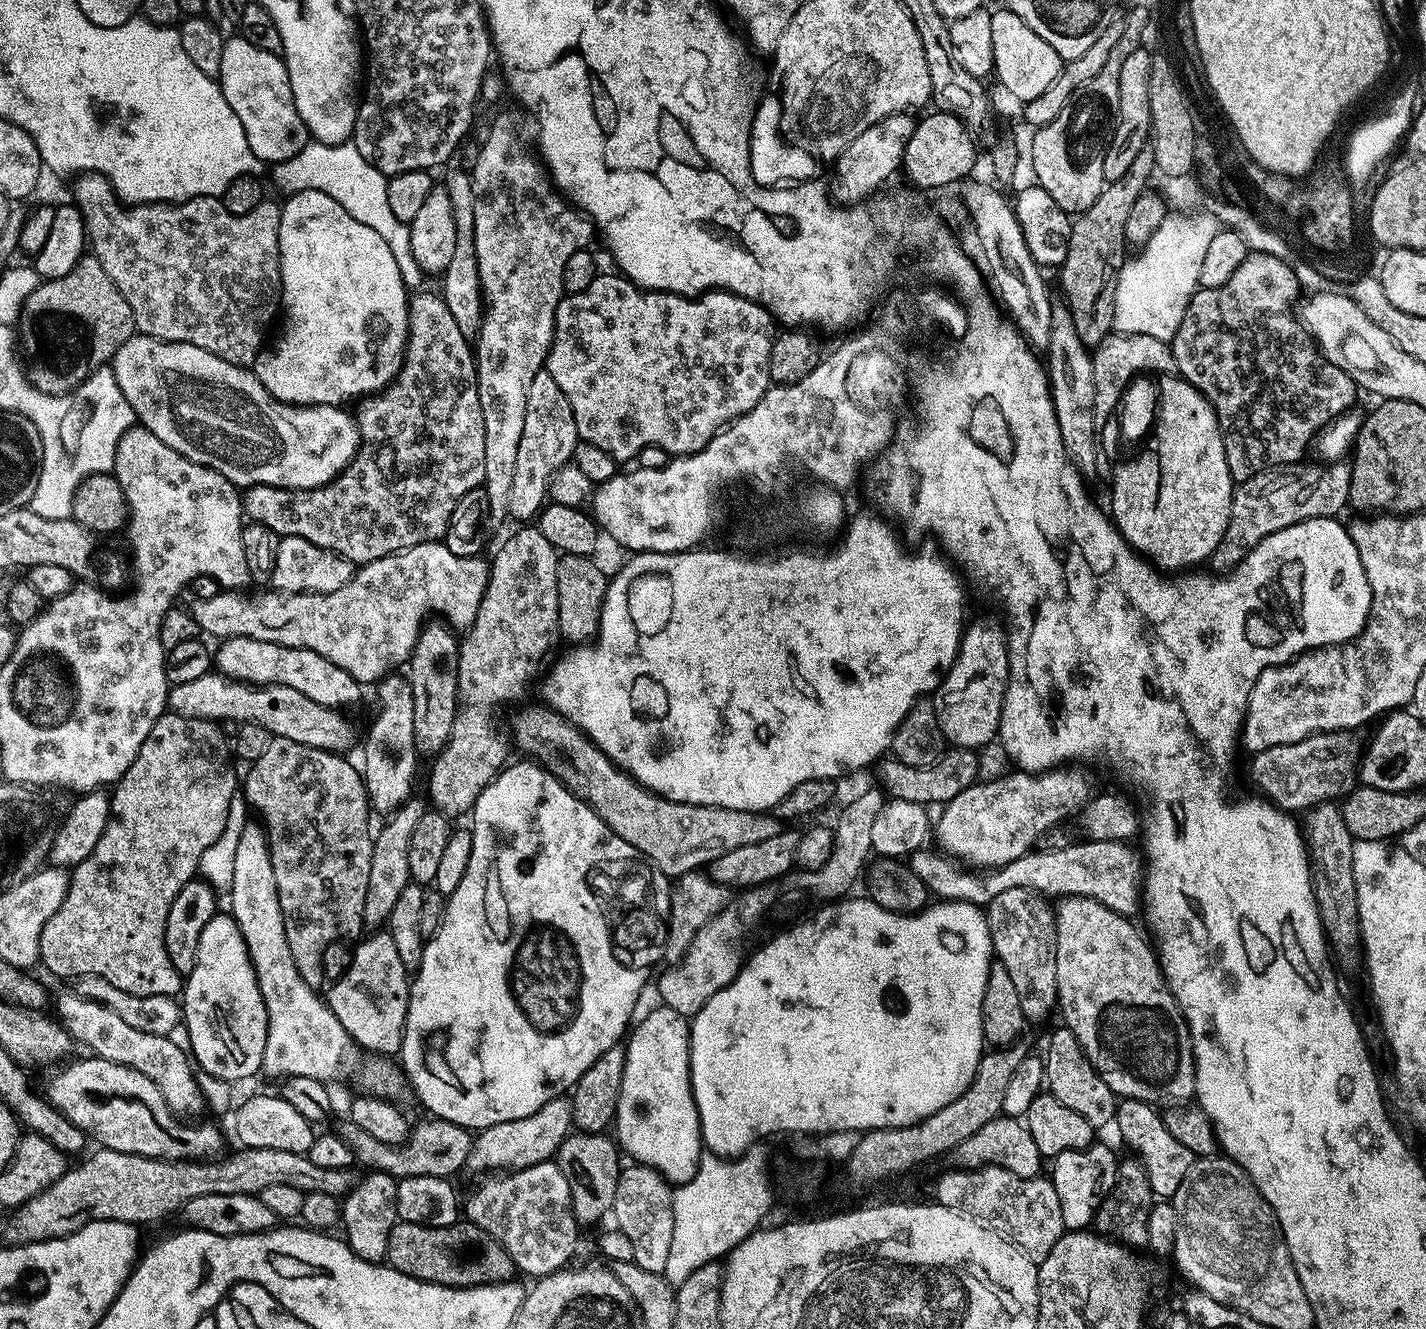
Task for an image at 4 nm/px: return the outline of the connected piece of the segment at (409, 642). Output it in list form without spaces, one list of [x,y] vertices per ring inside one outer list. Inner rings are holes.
[[[442,542],[419,544],[405,552],[395,552],[392,556],[359,565],[353,571],[350,582],[346,582],[342,590],[334,590],[330,594],[281,594],[275,590],[260,590],[257,596],[244,596],[248,594],[240,590],[221,590],[214,594],[214,598],[193,599],[190,611],[197,629],[205,637],[217,636],[217,641],[223,642],[235,636],[245,636],[291,648],[314,650],[314,654],[330,658],[334,666],[342,666],[342,670],[346,670],[346,674],[354,677],[361,686],[375,685],[411,657],[420,637],[420,629],[433,614],[443,618],[456,630],[467,630],[472,625],[488,585],[490,564],[487,559],[480,559],[479,555],[450,554]]]

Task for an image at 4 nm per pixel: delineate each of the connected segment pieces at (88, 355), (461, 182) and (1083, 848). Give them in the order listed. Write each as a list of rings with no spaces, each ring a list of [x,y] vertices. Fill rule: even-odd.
[[[86,254],[78,266],[70,270],[70,274],[41,282],[34,294],[26,298],[18,321],[18,348],[31,384],[51,396],[66,396],[91,376],[95,369],[107,365],[118,346],[125,344],[133,334],[132,311],[126,298],[122,298],[110,274],[102,270],[102,262],[98,262],[96,256]]]
[[[459,163],[447,165],[442,186],[450,194],[450,207],[454,210],[454,226],[456,241],[454,255],[450,257],[450,266],[442,274],[444,289],[442,295],[446,306],[450,306],[450,314],[454,314],[454,322],[458,322],[458,330],[469,338],[480,331],[480,323],[484,317],[484,293],[480,290],[478,274],[478,258],[474,254],[474,190],[471,175]],[[457,164],[457,165],[456,165]]]
[[[1089,840],[1084,844],[1068,844],[1065,848],[1049,846],[1045,852],[1030,851],[1001,868],[977,870],[939,850],[913,852],[910,863],[914,874],[922,878],[929,893],[941,901],[953,900],[977,906],[987,906],[998,894],[1015,888],[1025,888],[1045,898],[1085,896],[1102,902],[1110,910],[1132,918],[1142,904],[1142,885],[1146,871],[1141,853],[1123,840]]]

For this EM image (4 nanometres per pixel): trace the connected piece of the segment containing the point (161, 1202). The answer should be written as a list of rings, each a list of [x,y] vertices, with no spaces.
[[[97,1147],[93,1156],[85,1155],[80,1165],[69,1167],[42,1194],[30,1198],[21,1208],[11,1213],[12,1221],[4,1228],[4,1236],[9,1245],[33,1244],[39,1240],[54,1240],[57,1236],[69,1236],[95,1220],[113,1220],[137,1226],[145,1226],[151,1220],[160,1220],[171,1212],[180,1212],[186,1202],[194,1198],[202,1198],[202,1194],[246,1194],[259,1196],[266,1186],[294,1186],[294,1190],[302,1190],[305,1194],[330,1194],[343,1198],[355,1190],[362,1176],[355,1167],[342,1170],[329,1170],[310,1162],[306,1154],[290,1154],[290,1150],[262,1150],[261,1148],[241,1147],[233,1156],[210,1160],[155,1160],[149,1156],[126,1154],[118,1150]]]

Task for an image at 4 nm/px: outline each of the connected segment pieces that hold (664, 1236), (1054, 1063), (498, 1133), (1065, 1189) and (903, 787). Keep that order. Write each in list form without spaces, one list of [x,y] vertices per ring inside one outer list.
[[[631,1167],[621,1171],[610,1216],[616,1219],[615,1227],[630,1238],[631,1260],[642,1266],[642,1270],[663,1273],[666,1257],[670,1255],[670,1238],[674,1234],[673,1189],[653,1168]]]
[[[1063,1026],[1057,1028],[1057,1032],[1048,1040],[1048,1056],[1044,1060],[1047,1091],[1054,1098],[1058,1098],[1062,1106],[1070,1106],[1074,1114],[1082,1114],[1082,1118],[1086,1118],[1086,1122],[1090,1122],[1093,1129],[1100,1130],[1103,1124],[1111,1125],[1118,1103],[1116,1093],[1110,1090],[1110,1086],[1106,1086],[1106,1082],[1102,1082],[1072,1031]]]
[[[557,1098],[546,1102],[534,1114],[514,1122],[498,1122],[498,1126],[481,1128],[475,1133],[468,1155],[467,1171],[492,1174],[497,1170],[515,1170],[552,1160],[560,1143],[573,1131],[572,1105],[567,1099]]]
[[[1093,1142],[1087,1148],[1066,1150],[1051,1161],[1050,1179],[1058,1192],[1058,1206],[1061,1207],[1062,1222],[1067,1231],[1079,1232],[1095,1221],[1098,1206],[1108,1197],[1116,1181],[1117,1163],[1118,1156],[1099,1142]]]
[[[949,747],[940,759],[933,762],[928,768],[915,768],[906,766],[901,760],[884,758],[879,761],[880,768],[879,787],[891,799],[902,802],[914,802],[925,806],[943,806],[949,804],[962,790],[966,790],[971,784],[977,783],[980,772],[980,760],[975,751],[970,748]]]

